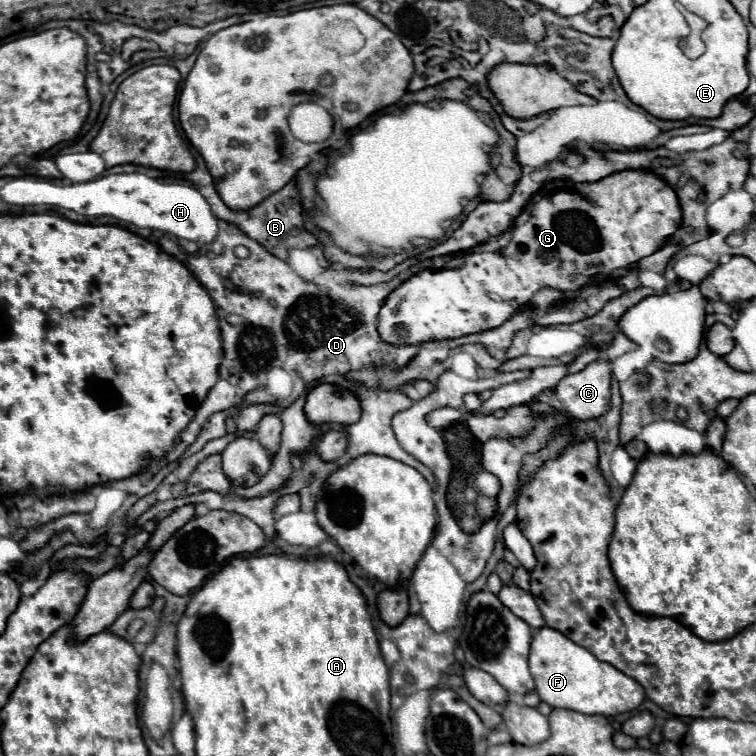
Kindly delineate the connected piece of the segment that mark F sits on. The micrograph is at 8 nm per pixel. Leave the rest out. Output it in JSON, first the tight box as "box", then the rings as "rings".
{"box":[529,626,645,716],"rings":[[[549,626],[537,630],[533,636],[529,668],[535,678],[539,698],[551,708],[567,708],[589,716],[617,716],[639,708],[645,698],[645,690],[637,680],[625,676],[611,664],[597,660],[587,648],[575,644]]]}

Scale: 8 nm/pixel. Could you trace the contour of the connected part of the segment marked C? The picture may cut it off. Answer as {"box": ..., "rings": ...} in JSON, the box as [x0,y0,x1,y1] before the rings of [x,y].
{"box":[551,360,611,420],"rings":[[[595,360],[577,374],[565,376],[551,392],[561,402],[559,412],[575,420],[595,420],[611,410],[611,364]]]}

